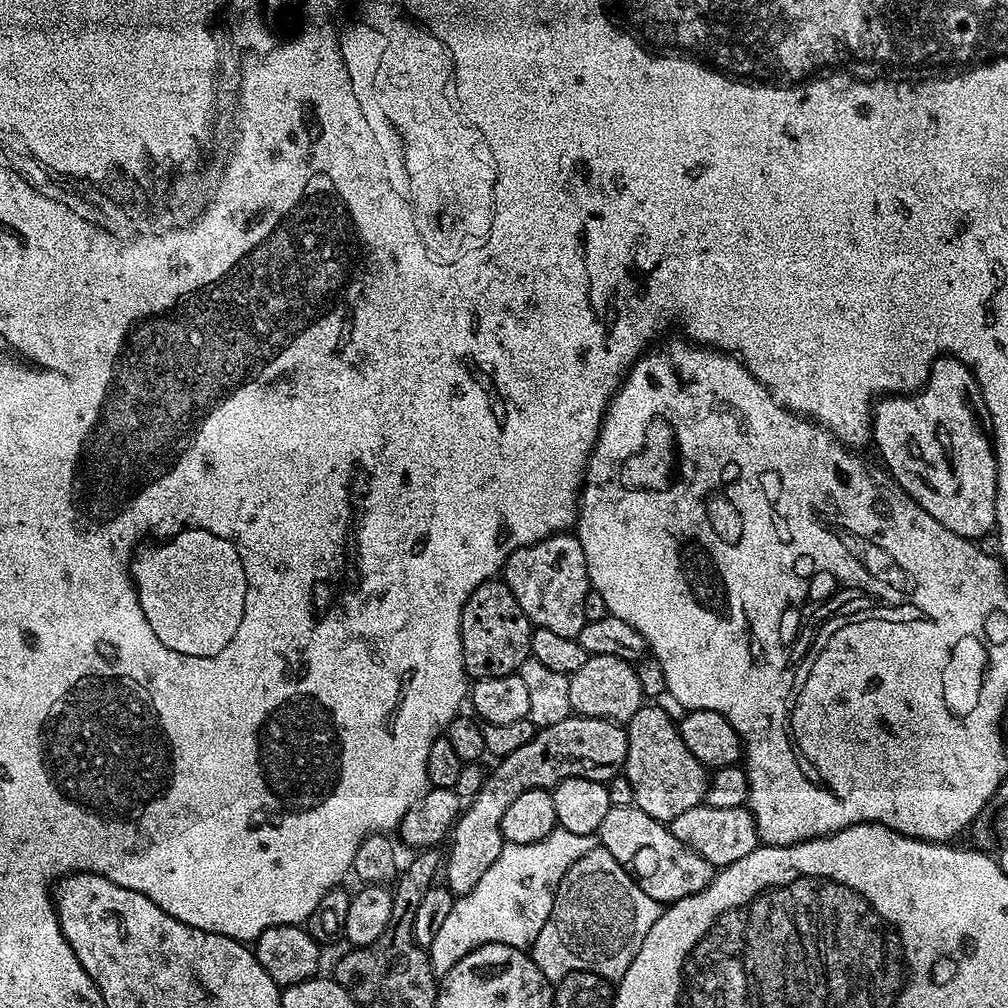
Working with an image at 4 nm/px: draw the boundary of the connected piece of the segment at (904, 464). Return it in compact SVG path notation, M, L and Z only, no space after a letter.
M942 356L939 360L936 360L931 374L928 375L928 382L921 391L899 396L885 396L872 410L871 443L876 444L877 450L880 451L881 458L879 457L879 459L888 475L895 480L896 485L907 496L914 498L914 502L918 502L918 506L922 506L922 510L926 510L926 514L930 514L930 518L942 522L942 526L946 526L954 534L964 536L973 542L989 535L996 527L996 474L998 469L996 466L996 449L993 437L990 435L990 424L986 419L987 416L988 408L984 405L984 395L980 389L980 383L976 380L976 375L962 361L955 360L952 356Z

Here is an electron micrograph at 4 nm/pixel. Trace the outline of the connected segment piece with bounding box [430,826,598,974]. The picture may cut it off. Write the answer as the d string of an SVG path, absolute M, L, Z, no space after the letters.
M556 827L542 842L505 846L500 855L497 874L489 874L470 890L470 894L459 897L452 905L452 912L442 922L438 935L430 949L432 970L443 974L454 966L470 950L483 944L505 944L525 950L531 949L538 938L564 875L590 850L598 847L596 836L590 834L570 834L570 830Z

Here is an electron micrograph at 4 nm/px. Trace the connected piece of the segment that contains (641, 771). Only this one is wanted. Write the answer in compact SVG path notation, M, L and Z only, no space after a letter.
M645 703L627 722L628 749L622 776L632 787L631 799L637 808L652 819L671 822L678 814L701 804L708 789L710 772L694 758L694 754L690 754L690 750L686 750L677 721L671 720L667 710L656 704L659 703Z

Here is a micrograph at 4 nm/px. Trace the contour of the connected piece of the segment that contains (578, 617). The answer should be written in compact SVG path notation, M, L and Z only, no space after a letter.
M558 532L514 550L504 564L502 579L535 627L554 630L554 634L579 637L586 623L584 607L590 585L586 554L582 554L582 542L575 534Z

